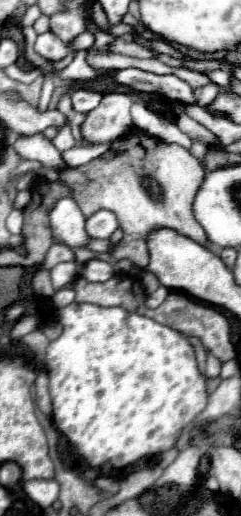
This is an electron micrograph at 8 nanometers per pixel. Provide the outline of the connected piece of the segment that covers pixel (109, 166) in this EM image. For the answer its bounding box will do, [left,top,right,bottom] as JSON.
[62,131,208,269]

